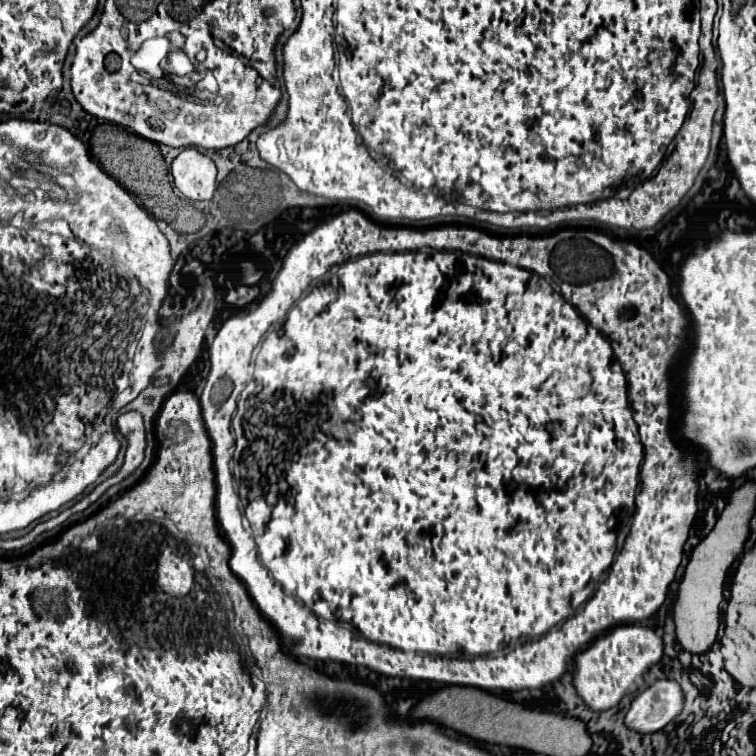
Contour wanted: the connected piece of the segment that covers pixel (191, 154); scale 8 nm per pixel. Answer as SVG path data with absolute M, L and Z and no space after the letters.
M185 148L173 160L171 176L175 188L187 200L211 200L215 192L217 168L211 158L197 152L195 148Z

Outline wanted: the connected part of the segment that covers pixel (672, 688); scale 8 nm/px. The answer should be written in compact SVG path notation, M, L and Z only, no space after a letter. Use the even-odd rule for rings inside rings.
M657 680L643 690L625 714L625 726L639 734L659 732L683 710L683 690L673 680Z

